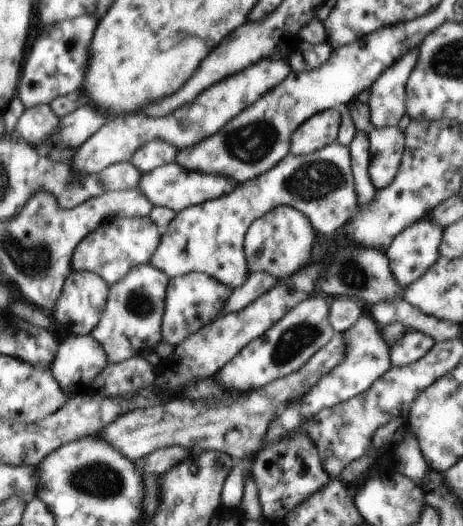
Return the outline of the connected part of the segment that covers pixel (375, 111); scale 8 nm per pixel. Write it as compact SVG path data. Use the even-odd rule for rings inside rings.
M418 48L408 49L370 87L367 101L373 128L396 127L406 114L406 85L416 66Z

